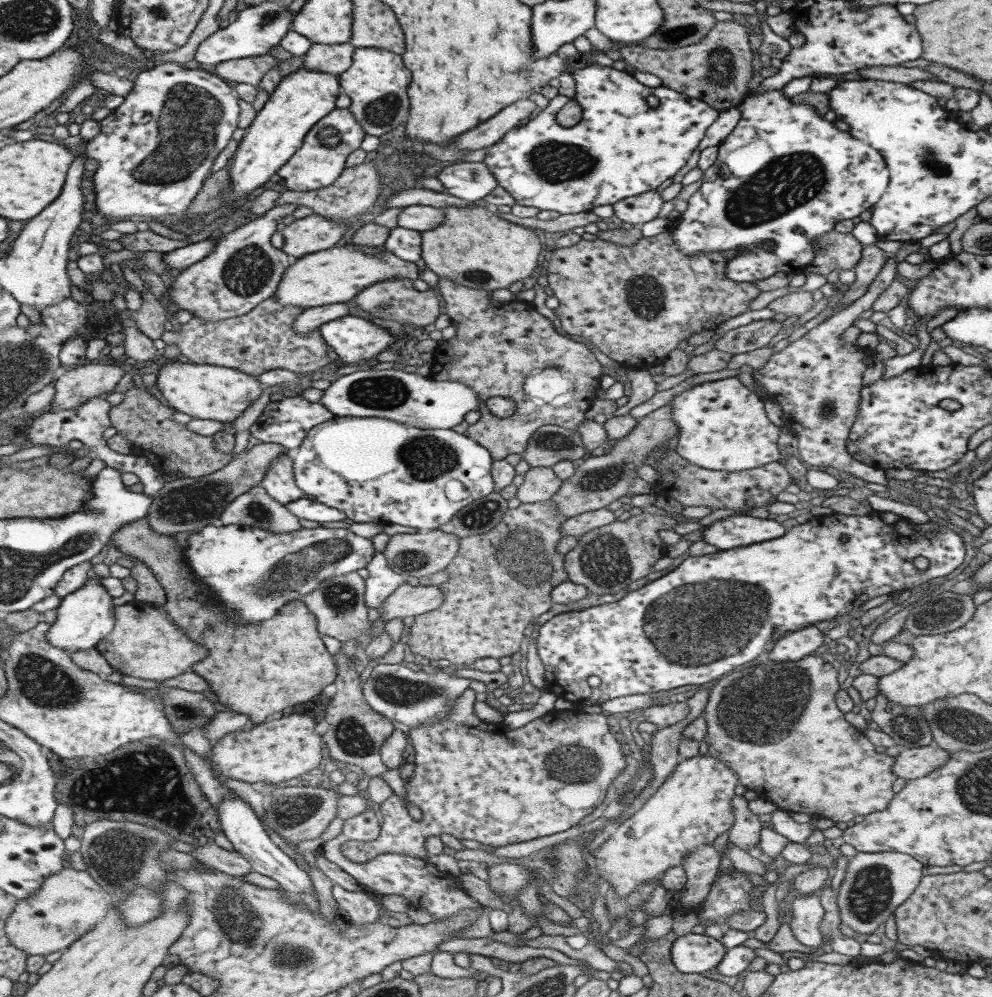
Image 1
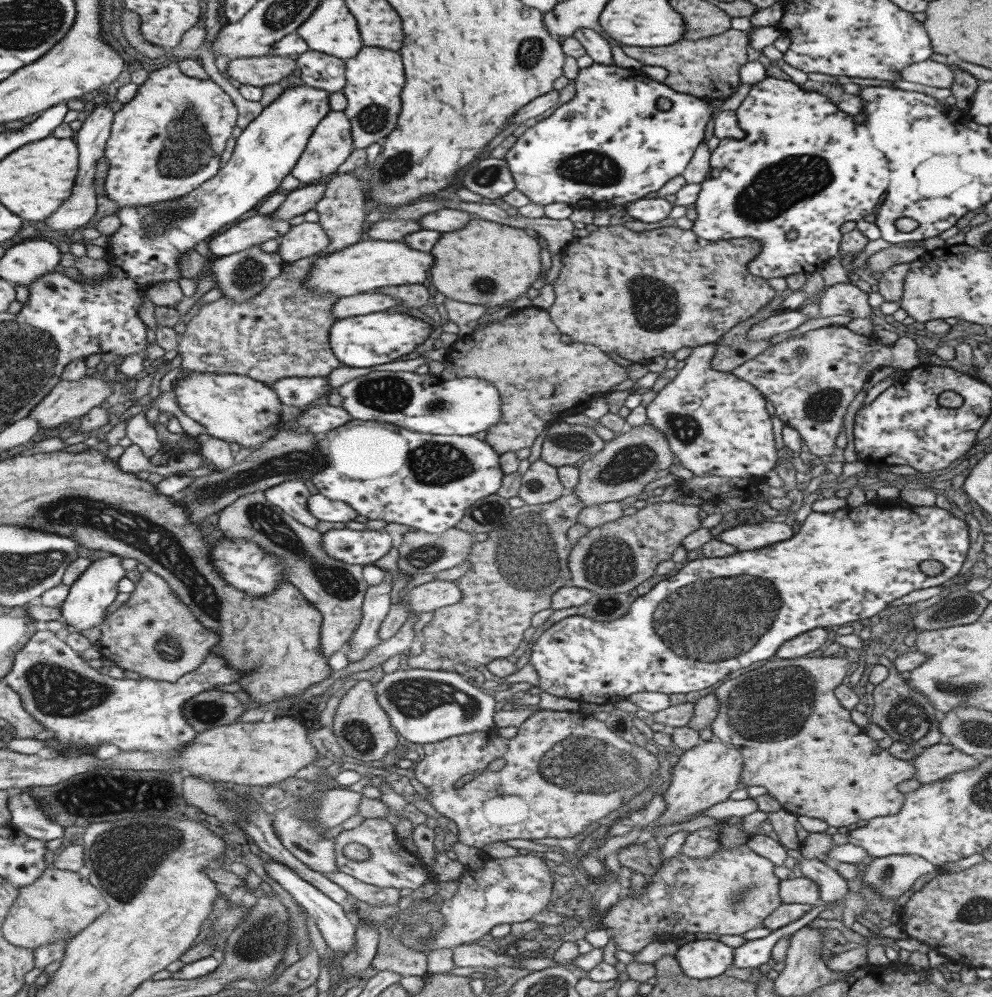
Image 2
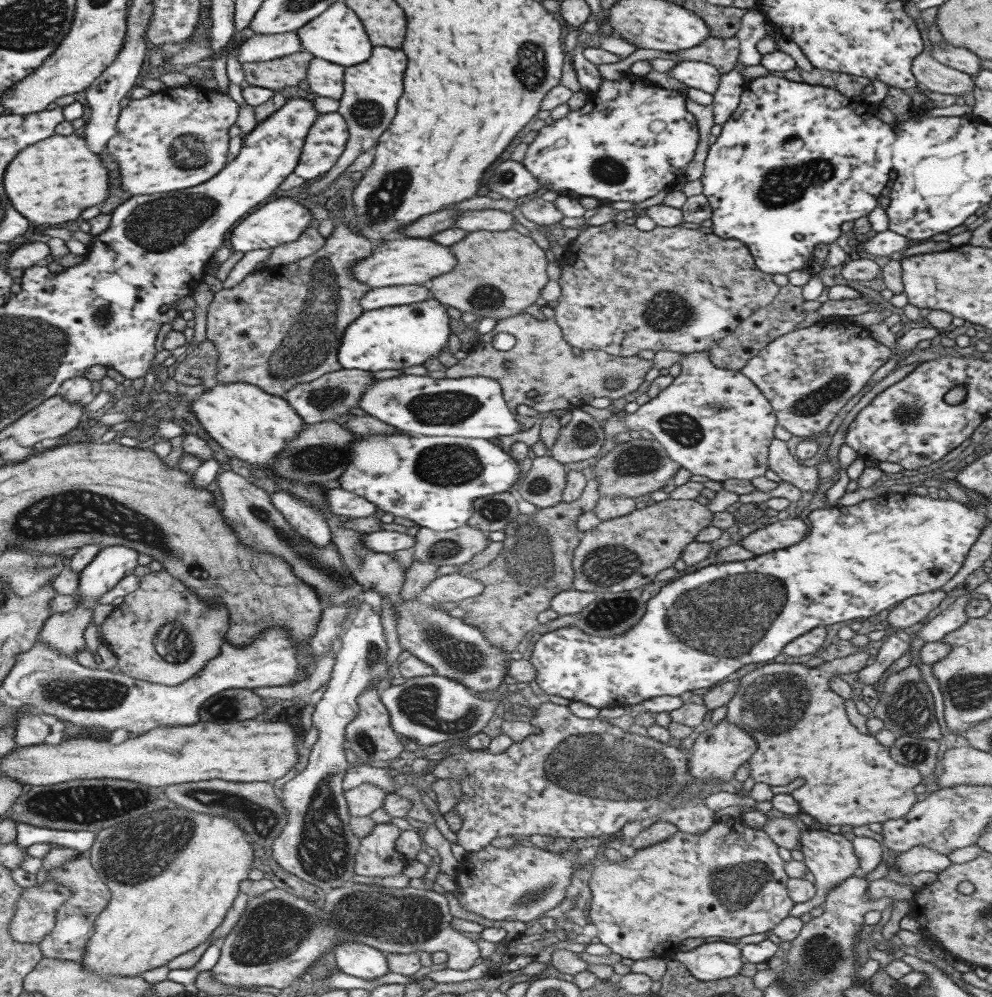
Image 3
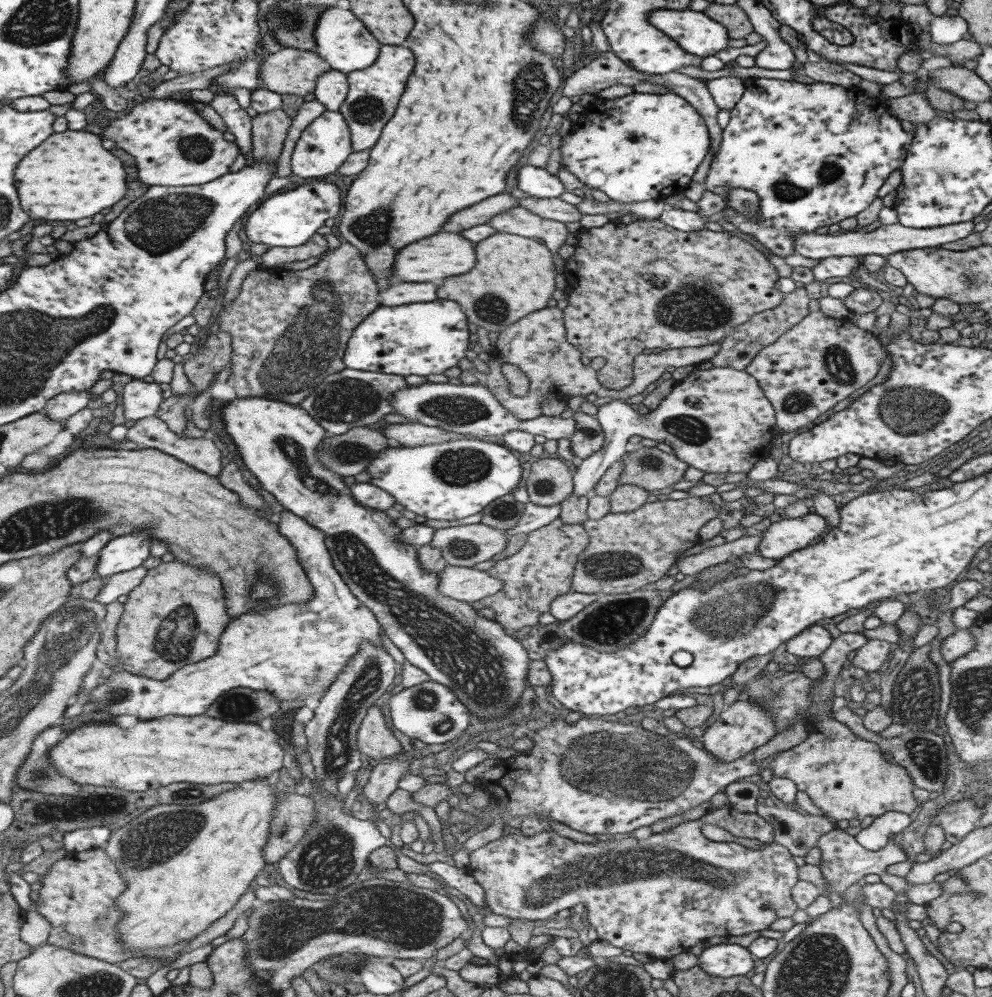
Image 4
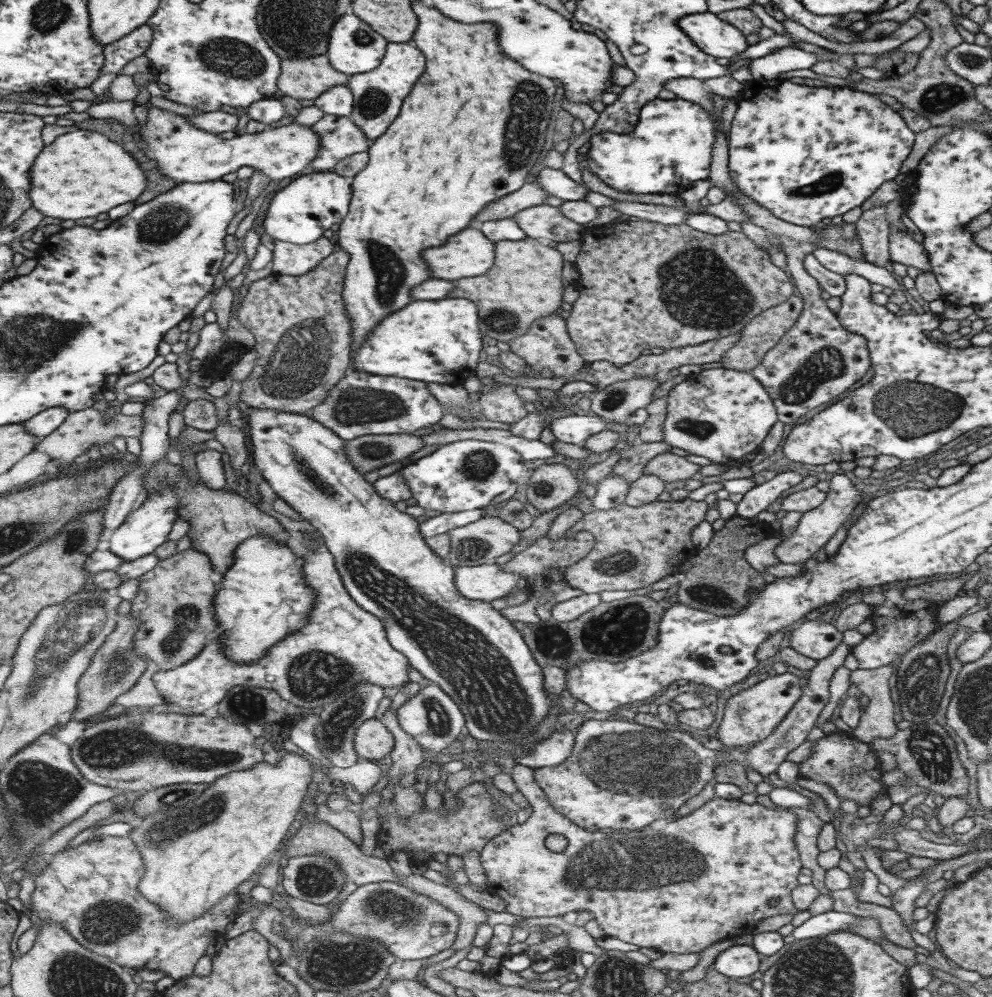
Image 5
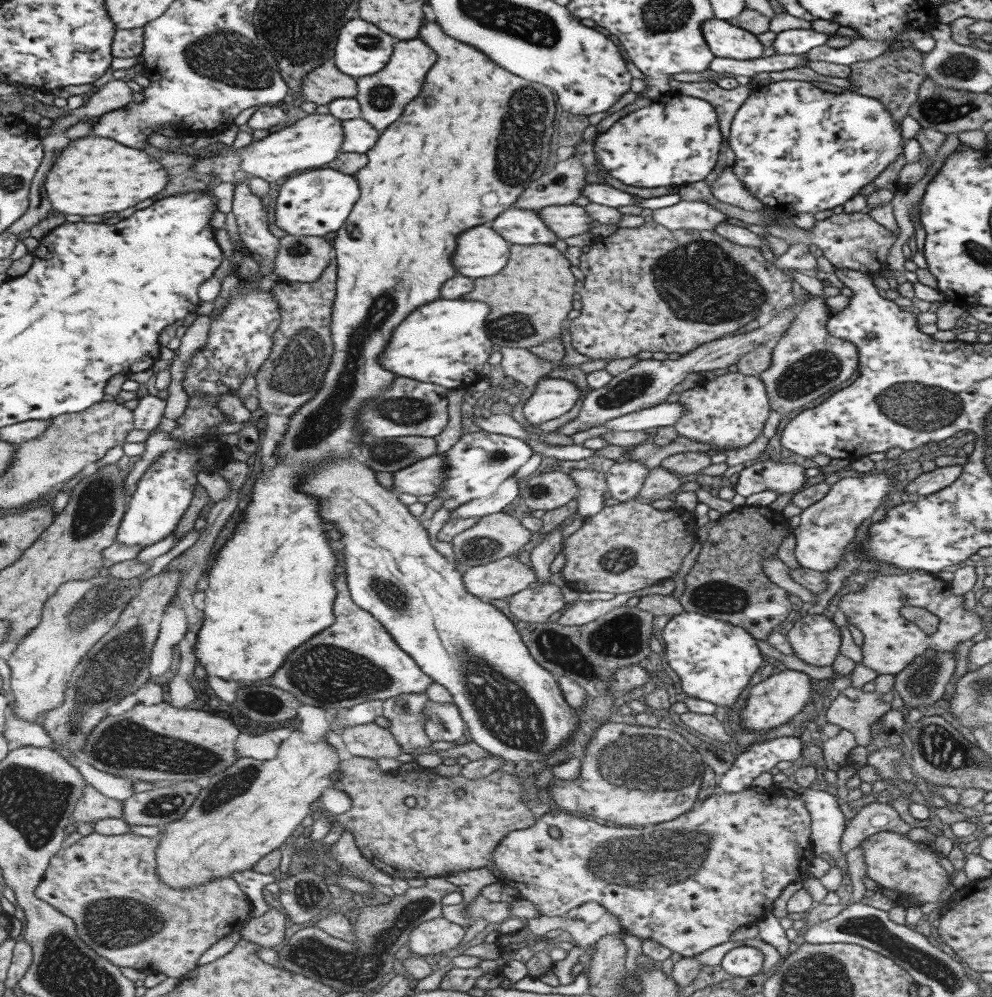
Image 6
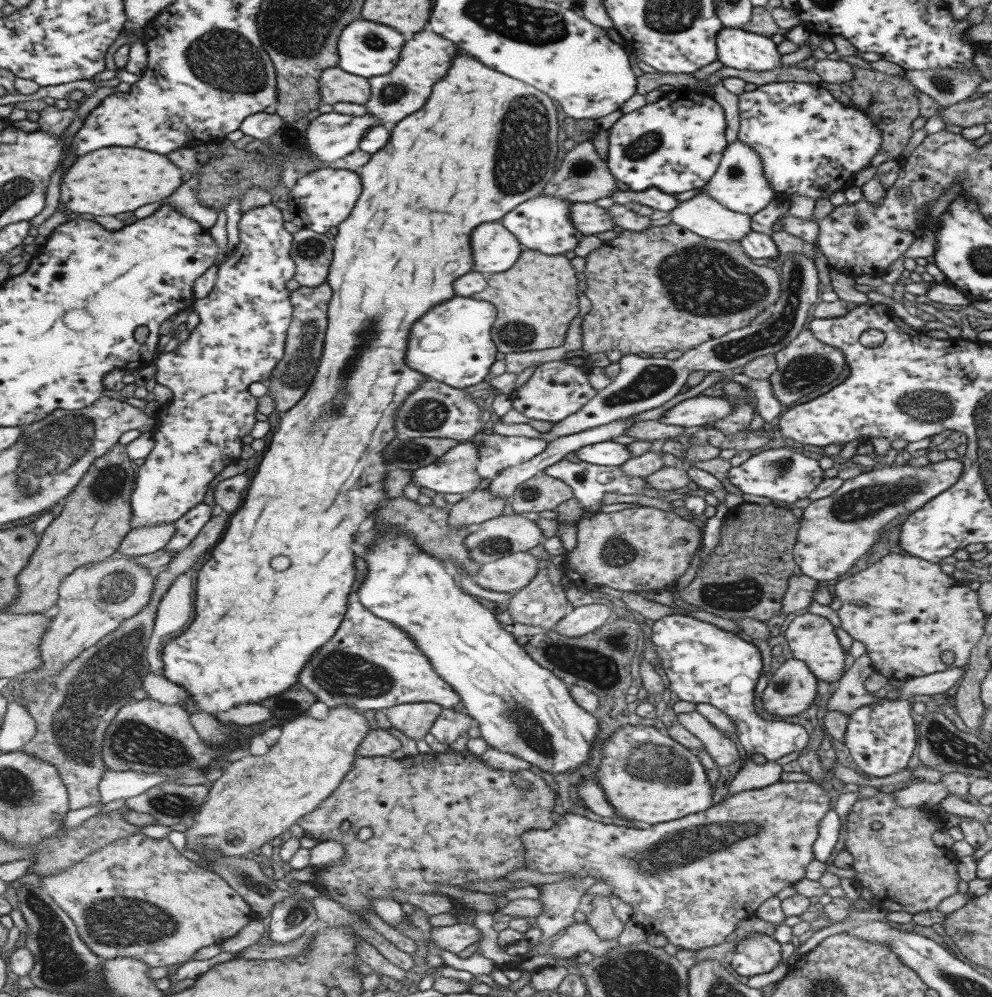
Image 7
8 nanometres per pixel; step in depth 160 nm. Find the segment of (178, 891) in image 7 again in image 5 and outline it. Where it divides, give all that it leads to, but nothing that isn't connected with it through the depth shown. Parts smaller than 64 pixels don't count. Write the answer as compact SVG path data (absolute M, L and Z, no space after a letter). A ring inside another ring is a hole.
M108 836L85 841L68 851L57 852L50 864L35 877L35 890L31 894L32 909L42 921L60 922L85 948L108 956L126 969L160 971L177 981L190 976L205 948L218 936L223 936L225 926L239 916L235 890L226 894L215 906L190 922L170 922L166 912L145 900L137 889L144 871L142 857L129 836Z

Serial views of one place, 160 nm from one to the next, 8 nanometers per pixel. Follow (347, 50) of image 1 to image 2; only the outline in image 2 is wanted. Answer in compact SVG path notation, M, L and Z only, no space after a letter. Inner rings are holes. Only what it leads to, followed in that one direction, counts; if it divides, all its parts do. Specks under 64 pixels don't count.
M307 50L296 59L299 78L309 88L323 92L340 92L344 86L345 60Z

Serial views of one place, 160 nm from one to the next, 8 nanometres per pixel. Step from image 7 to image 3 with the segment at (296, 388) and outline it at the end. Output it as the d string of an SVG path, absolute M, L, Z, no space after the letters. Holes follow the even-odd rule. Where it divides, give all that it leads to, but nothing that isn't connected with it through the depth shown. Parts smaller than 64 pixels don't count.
M337 218L331 233L324 238L322 248L311 256L288 265L265 266L246 274L239 284L213 293L206 312L205 338L214 344L218 354L214 381L249 383L285 399L287 390L294 384L341 369L336 359L341 335L344 328L362 313L358 302L371 290L354 279L350 268L354 262L369 256L372 248L371 242Z

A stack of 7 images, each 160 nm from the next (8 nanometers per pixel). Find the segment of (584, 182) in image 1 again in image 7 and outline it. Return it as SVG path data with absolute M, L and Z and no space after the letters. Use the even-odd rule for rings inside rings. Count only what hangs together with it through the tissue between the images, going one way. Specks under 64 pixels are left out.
M674 89L673 92L663 94L662 97L657 102L653 102L653 104L646 104L637 108L637 110L633 110L626 114L623 113L612 126L608 128L607 169L609 170L609 173L613 175L613 178L619 180L619 182L623 182L623 184L627 184L627 188L635 192L646 191L647 189L657 189L665 194L675 195L679 194L679 192L693 190L693 188L702 188L707 184L708 180L718 168L723 149L727 146L724 139L724 128L724 112L719 103L714 102L711 97L700 94L700 92L695 92L694 90Z

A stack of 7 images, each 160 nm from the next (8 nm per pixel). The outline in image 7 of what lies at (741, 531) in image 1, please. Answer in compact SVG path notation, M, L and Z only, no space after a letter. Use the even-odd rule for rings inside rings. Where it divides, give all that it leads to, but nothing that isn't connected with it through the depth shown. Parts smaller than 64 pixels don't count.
M945 459L939 462L930 462L925 466L887 466L866 470L864 473L842 481L837 488L826 498L811 501L807 508L803 508L803 514L799 521L796 534L796 542L792 547L793 561L799 567L799 571L805 576L820 582L838 579L854 566L860 556L866 555L877 540L883 537L883 526L889 524L895 516L909 516L923 507L923 504L938 496L941 492L947 491L959 478L962 471L962 462L956 459Z

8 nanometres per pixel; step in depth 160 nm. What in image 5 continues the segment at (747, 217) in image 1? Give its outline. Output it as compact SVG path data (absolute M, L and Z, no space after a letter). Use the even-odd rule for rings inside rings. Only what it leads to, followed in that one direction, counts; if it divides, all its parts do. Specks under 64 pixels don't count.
M779 78L772 80L752 79L743 84L742 91L737 98L730 129L725 133L726 141L728 142L727 170L729 178L734 186L738 188L738 191L747 195L763 208L771 211L773 216L797 226L815 228L820 225L822 218L831 219L833 216L841 216L847 210L860 206L883 182L893 180L895 176L899 175L901 164L909 155L913 144L914 132L903 122L899 113L893 111L888 105L883 104L876 96L849 89L848 87L808 88L799 84L791 84L791 82Z

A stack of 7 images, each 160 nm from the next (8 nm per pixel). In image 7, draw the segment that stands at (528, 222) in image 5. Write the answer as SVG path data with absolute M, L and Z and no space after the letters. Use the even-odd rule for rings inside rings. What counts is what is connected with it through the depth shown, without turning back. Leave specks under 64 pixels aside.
M574 202L568 206L570 223L583 235L611 230L614 222L606 210L589 202Z

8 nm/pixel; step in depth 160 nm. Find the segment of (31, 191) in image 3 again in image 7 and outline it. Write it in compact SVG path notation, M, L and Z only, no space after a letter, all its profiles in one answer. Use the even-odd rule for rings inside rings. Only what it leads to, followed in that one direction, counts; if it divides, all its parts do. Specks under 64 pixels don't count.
M99 148L89 152L67 170L61 182L61 202L72 212L95 216L115 216L157 202L171 194L186 178L181 168L165 158L139 148Z

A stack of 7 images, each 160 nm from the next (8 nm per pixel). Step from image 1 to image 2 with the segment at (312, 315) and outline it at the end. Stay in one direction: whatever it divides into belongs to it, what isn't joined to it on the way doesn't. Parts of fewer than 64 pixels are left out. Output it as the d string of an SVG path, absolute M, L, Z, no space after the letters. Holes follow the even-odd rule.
M367 291L366 293L354 296L338 298L330 308L330 313L336 318L349 318L350 316L359 316L371 312L385 311L390 307L399 305L396 298L387 297L387 295L377 294Z

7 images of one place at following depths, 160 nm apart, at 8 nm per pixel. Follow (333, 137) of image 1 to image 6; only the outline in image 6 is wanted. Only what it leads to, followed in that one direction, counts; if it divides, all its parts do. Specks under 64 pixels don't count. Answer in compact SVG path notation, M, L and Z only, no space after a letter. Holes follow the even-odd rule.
M361 117L342 120L340 125L343 135L340 153L367 153L373 146L375 146L377 137L380 135L380 131L375 130Z

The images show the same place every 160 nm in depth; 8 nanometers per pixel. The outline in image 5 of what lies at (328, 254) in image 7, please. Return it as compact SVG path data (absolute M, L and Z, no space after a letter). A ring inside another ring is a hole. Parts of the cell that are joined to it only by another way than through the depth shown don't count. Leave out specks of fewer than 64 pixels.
M319 237L309 244L291 244L289 241L273 240L271 268L273 273L301 276L308 273L328 254L333 244L325 237Z

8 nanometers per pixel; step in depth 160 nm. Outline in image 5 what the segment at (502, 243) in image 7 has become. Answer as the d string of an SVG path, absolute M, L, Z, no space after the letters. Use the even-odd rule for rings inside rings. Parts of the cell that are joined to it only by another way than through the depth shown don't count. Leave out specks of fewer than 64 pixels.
M467 226L447 238L439 248L427 248L421 252L423 262L427 264L431 276L443 280L457 280L482 275L493 264L494 242L478 231L476 226Z

